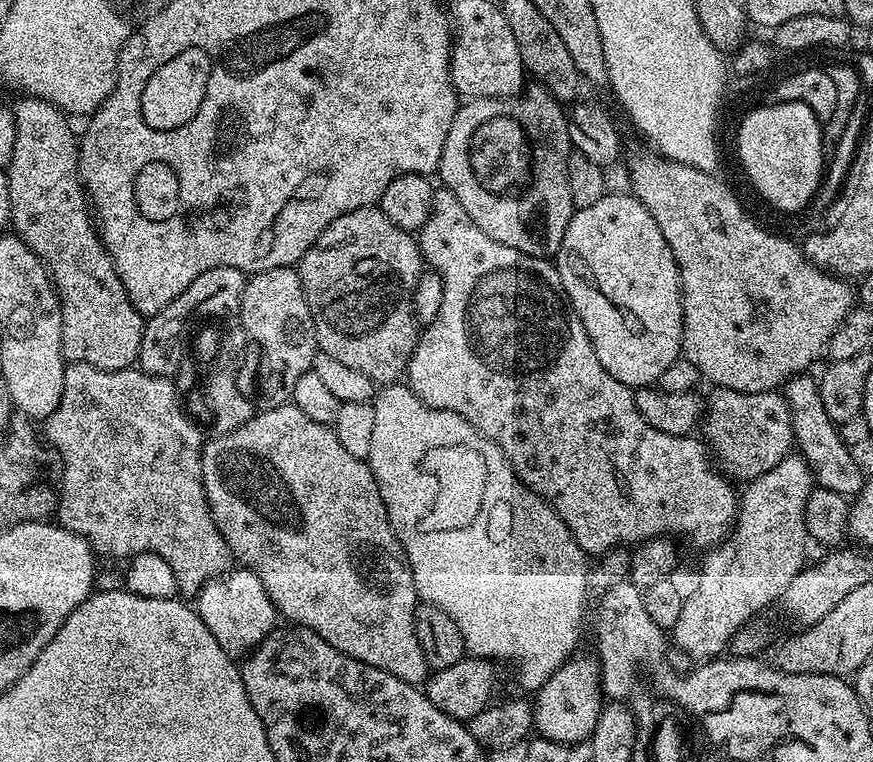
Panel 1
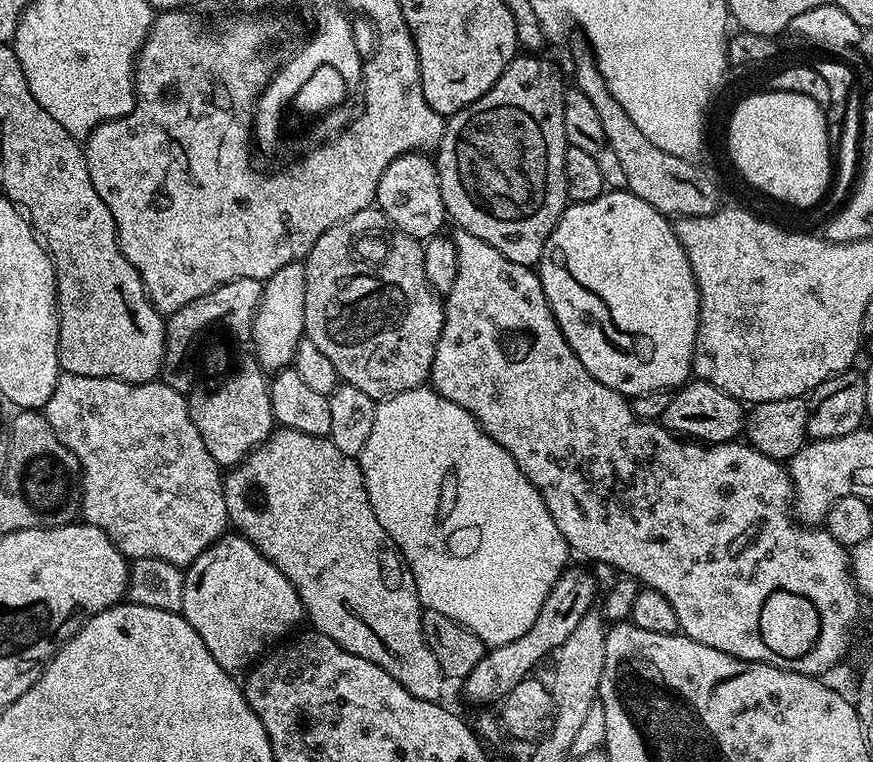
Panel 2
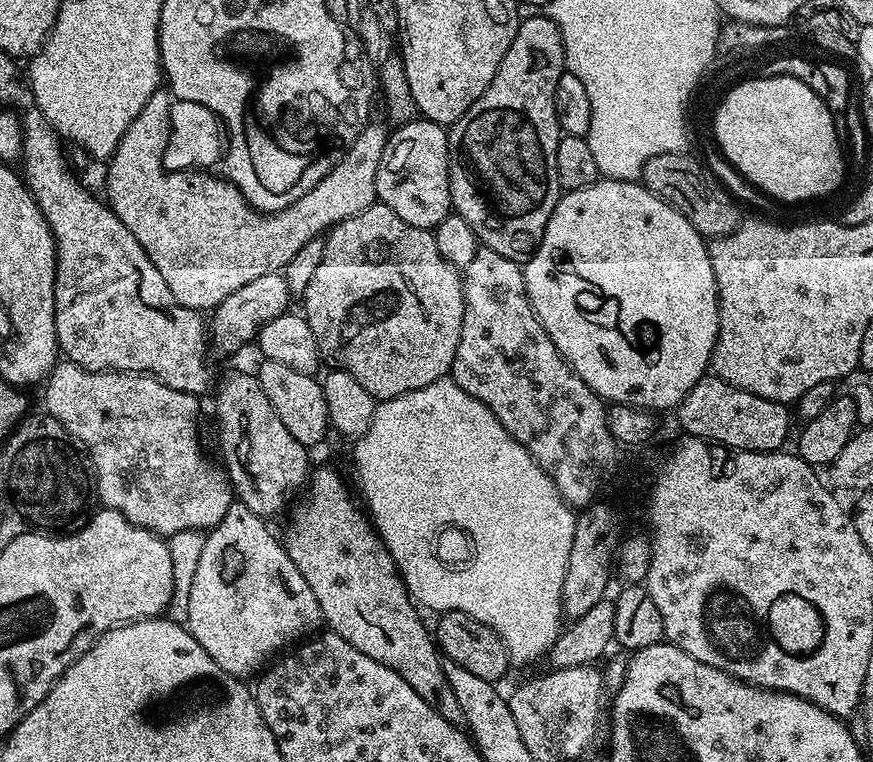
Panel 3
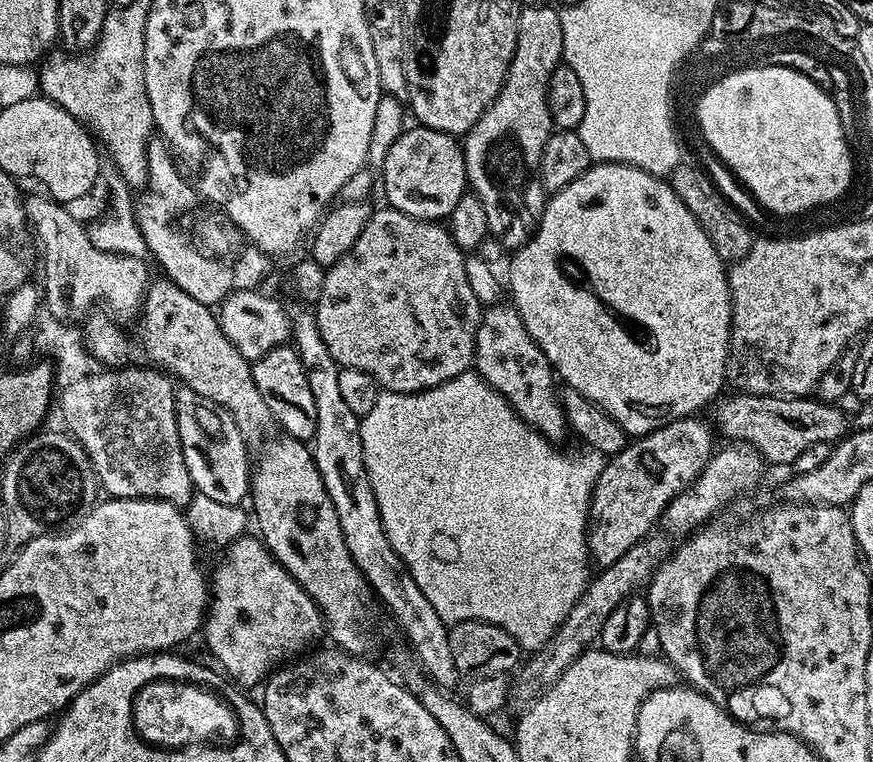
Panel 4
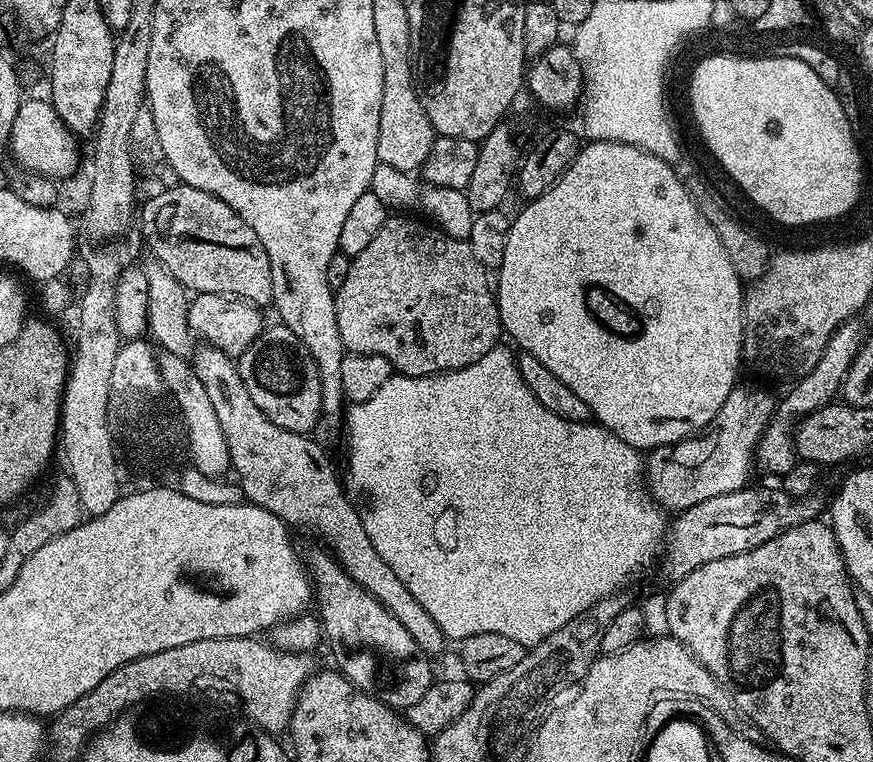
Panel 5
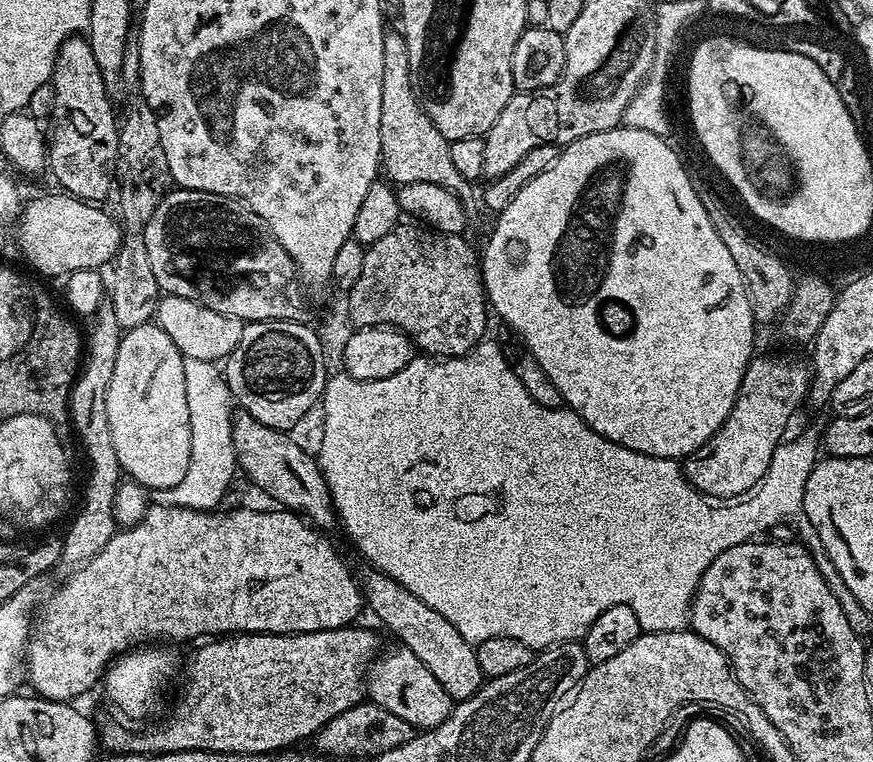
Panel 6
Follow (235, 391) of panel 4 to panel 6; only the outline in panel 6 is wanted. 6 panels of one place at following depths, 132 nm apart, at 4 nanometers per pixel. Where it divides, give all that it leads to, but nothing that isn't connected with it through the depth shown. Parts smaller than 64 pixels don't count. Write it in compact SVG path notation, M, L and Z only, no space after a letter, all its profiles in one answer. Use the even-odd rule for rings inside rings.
M237 411L232 418L232 437L236 462L241 473L245 472L266 495L277 500L277 505L303 514L315 527L328 530L337 523L336 509L332 507L332 495L326 486L326 478L320 473L315 455L304 452L287 431L262 426L250 413ZM368 570L362 576L362 591L367 611L372 611L400 639L397 641L409 648L418 662L422 662L422 666L426 666L426 670L430 670L430 674L442 682L442 690L446 690L453 701L468 700L483 687L486 677L478 664L475 647L462 638L462 634L458 634L458 630L454 630L454 626L450 626L450 622L446 622L438 610L426 606L422 598L410 594L406 586L394 582L394 578L384 572Z

